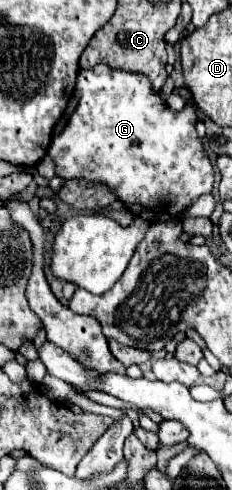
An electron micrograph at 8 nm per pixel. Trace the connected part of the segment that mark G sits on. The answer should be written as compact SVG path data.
M95 65L91 69L81 69L77 75L77 89L81 91L79 105L71 115L67 127L51 141L49 157L55 161L55 175L63 181L85 179L93 183L105 183L129 213L153 223L175 221L183 211L197 201L201 195L213 189L213 167L203 141L195 131L197 115L195 109L185 107L181 111L171 111L153 91L147 75L113 69L109 65Z

